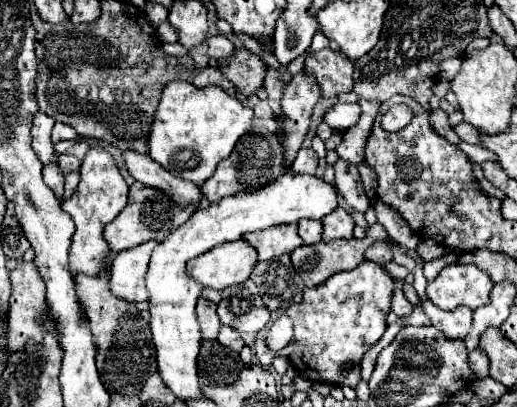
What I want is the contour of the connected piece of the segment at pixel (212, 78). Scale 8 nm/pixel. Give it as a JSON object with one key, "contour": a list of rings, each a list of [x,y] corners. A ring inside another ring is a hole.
{"contour":[[[206,67],[206,69],[202,69],[202,71],[194,77],[194,85],[196,85],[196,87],[218,85],[218,87],[222,87],[224,91],[234,91],[234,85],[232,85],[228,79],[224,79],[224,77],[220,75],[220,71],[214,69],[214,67]]]}

